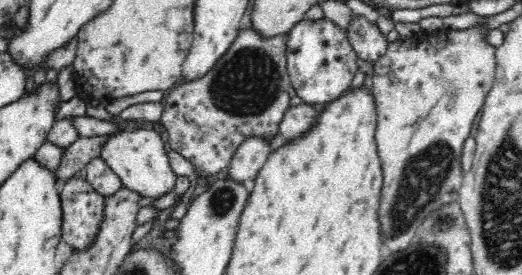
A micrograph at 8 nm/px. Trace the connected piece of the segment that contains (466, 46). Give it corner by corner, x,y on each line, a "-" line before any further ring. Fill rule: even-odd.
478,23
470,29
448,31
434,45
430,41
432,35
420,33
418,39
410,37
390,42
384,55
374,63
372,94
378,112
375,141
384,172
380,224
386,251
396,253
405,249
416,238
426,218
459,198
465,174
462,167
464,143
470,138
472,125
496,81
496,47
488,42
489,33
484,23

